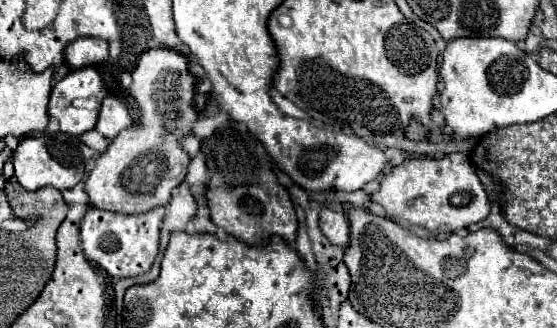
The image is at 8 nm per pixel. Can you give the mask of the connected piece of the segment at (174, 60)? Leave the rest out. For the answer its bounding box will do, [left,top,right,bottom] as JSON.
[85,48,197,214]

